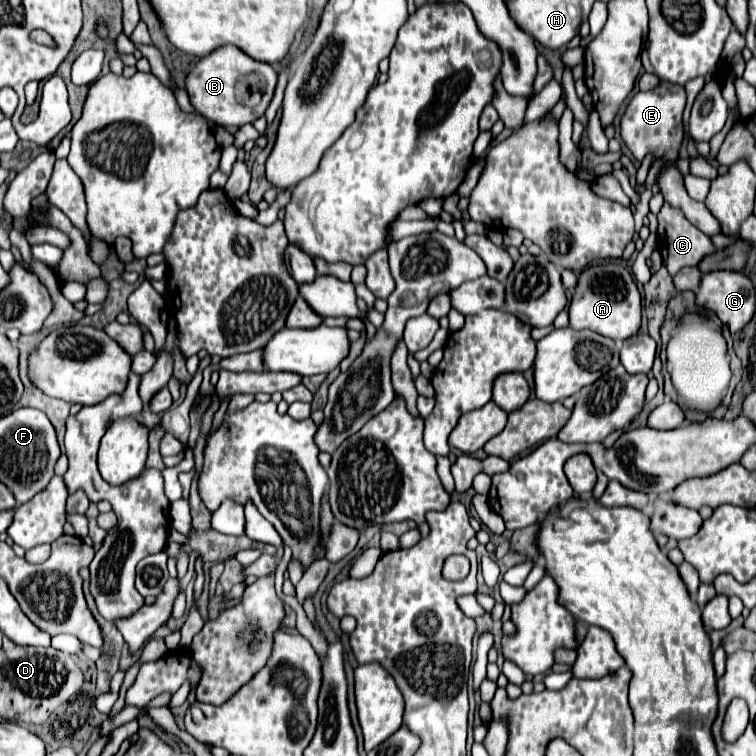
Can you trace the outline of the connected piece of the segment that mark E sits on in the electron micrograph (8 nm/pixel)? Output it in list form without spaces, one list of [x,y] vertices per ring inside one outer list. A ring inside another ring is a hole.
[[[661,82],[655,90],[637,92],[629,102],[625,114],[621,116],[621,136],[633,156],[643,160],[647,152],[653,152],[655,158],[665,156],[665,160],[675,160],[683,140],[683,110],[685,110],[685,90],[683,86],[673,86],[671,82]]]

